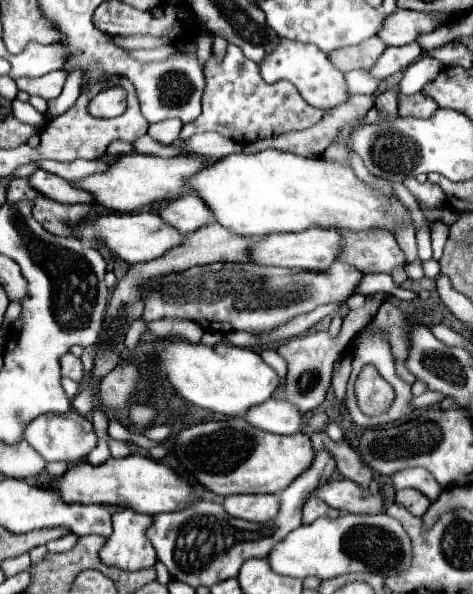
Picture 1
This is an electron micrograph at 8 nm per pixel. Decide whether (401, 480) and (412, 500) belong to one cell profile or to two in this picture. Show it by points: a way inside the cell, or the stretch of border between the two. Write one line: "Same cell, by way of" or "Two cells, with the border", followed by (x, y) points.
Two cells, with the border (397, 491), (412, 488), (421, 491), (421, 494), (424, 494), (427, 498), (429, 498), (429, 500), (432, 501)

